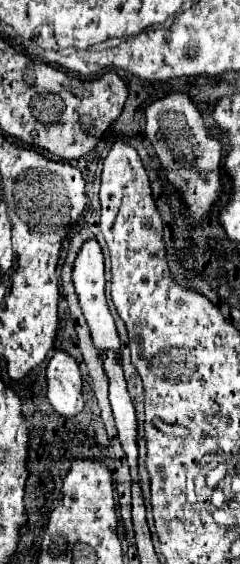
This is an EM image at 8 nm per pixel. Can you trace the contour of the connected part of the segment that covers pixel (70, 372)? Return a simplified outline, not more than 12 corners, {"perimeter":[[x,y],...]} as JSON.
{"perimeter":[[56,350],[46,366],[48,400],[66,418],[84,408],[78,362]]}

